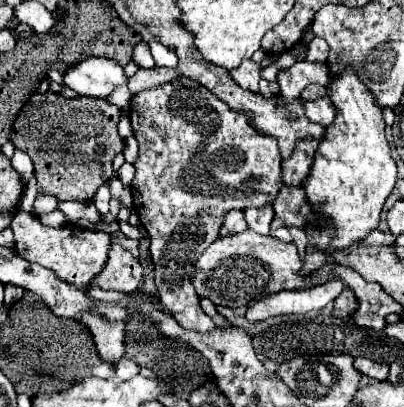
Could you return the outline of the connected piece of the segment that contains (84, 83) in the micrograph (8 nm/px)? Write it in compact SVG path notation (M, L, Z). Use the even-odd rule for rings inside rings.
M88 57L62 75L64 87L88 97L106 97L126 81L124 69L118 63L112 63L112 59L104 57Z

